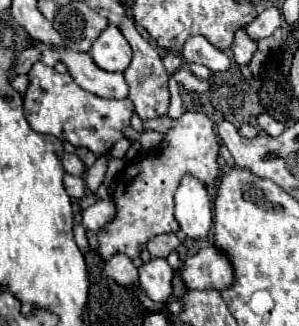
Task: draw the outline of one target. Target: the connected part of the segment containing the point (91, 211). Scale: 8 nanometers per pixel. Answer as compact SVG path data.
M93 203L83 211L83 227L91 231L99 231L109 219L113 219L115 207L113 203Z

